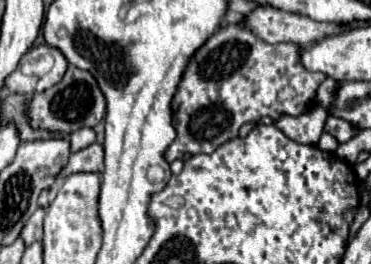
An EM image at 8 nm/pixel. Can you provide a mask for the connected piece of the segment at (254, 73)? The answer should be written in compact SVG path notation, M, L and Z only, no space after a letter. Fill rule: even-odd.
M240 24L222 26L194 52L182 74L172 100L176 140L168 146L164 158L174 162L176 158L184 158L188 154L210 154L220 144L236 138L242 124L256 122L262 116L270 116L272 120L276 120L280 114L300 116L314 106L316 90L324 80L326 76L320 72L302 68L298 44L268 44Z

